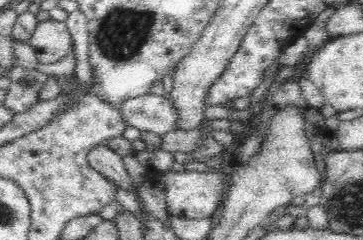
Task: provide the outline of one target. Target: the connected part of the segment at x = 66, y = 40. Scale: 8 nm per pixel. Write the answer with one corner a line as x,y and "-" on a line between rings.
48,19
37,23
30,42
41,64
54,64
69,54
74,41
66,21

